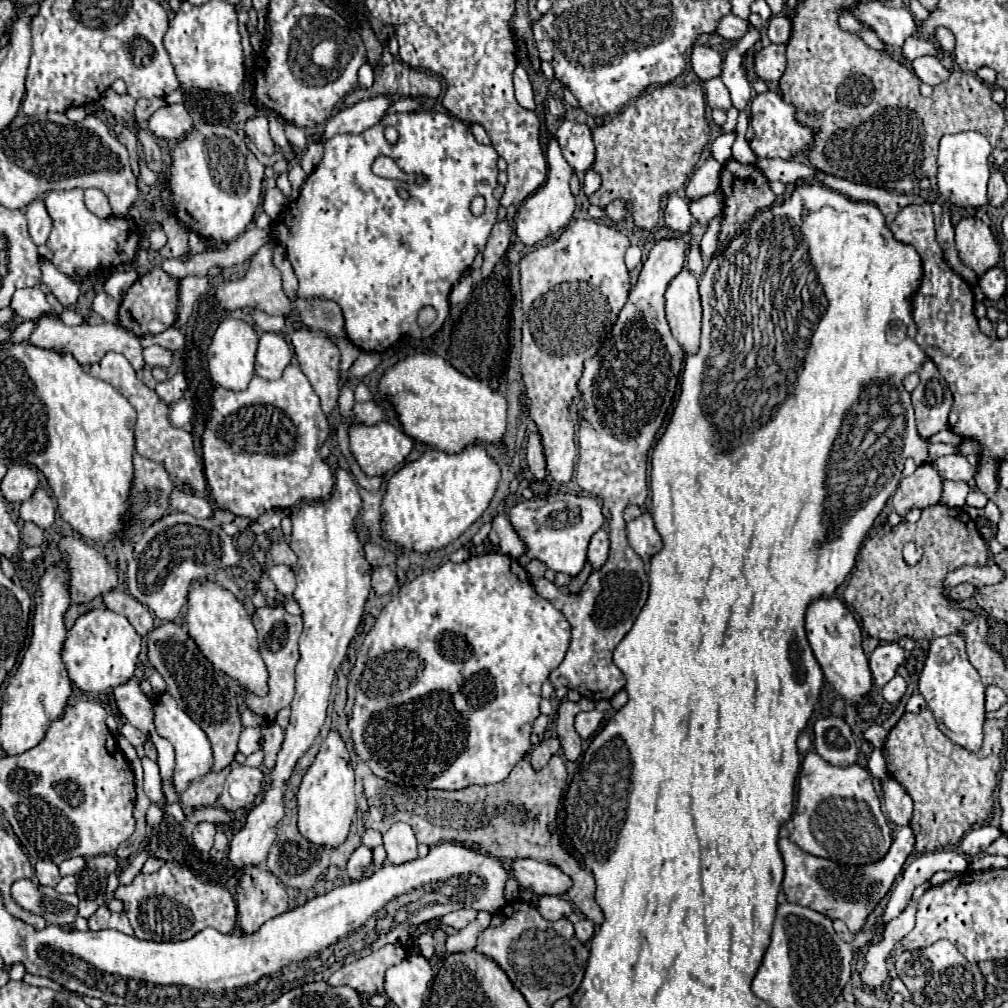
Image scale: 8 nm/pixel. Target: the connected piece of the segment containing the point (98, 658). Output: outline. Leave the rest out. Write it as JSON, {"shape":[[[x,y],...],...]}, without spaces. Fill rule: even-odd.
{"shape":[[[94,608],[82,614],[68,630],[68,638],[62,648],[62,660],[66,664],[70,680],[86,694],[98,694],[130,680],[136,670],[142,638],[136,634],[126,616],[108,608]]]}

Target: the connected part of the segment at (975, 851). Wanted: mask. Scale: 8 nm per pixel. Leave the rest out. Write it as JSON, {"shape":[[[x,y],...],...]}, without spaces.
{"shape":[[[984,824],[984,826],[976,826],[972,828],[964,838],[962,838],[962,852],[970,858],[982,854],[1002,832],[996,828],[996,826],[990,826],[990,824]]]}

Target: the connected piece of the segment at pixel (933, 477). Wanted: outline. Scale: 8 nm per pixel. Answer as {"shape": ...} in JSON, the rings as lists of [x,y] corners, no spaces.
{"shape":[[[922,464],[912,476],[900,480],[898,490],[892,496],[892,508],[906,522],[906,514],[912,508],[926,508],[938,504],[942,496],[942,478],[938,476],[934,464]]]}

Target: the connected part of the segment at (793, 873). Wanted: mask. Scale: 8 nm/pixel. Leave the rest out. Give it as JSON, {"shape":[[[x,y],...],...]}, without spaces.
{"shape":[[[902,826],[898,830],[898,834],[894,836],[894,842],[892,842],[888,854],[878,862],[862,864],[862,866],[838,864],[828,858],[812,856],[812,854],[800,850],[788,838],[780,838],[778,848],[780,848],[784,866],[786,866],[782,890],[788,898],[788,902],[812,908],[812,910],[828,916],[830,920],[842,920],[850,928],[850,932],[856,934],[862,930],[868,914],[888,894],[896,876],[902,872],[902,866],[914,848],[914,834],[912,834],[910,826]]]}

